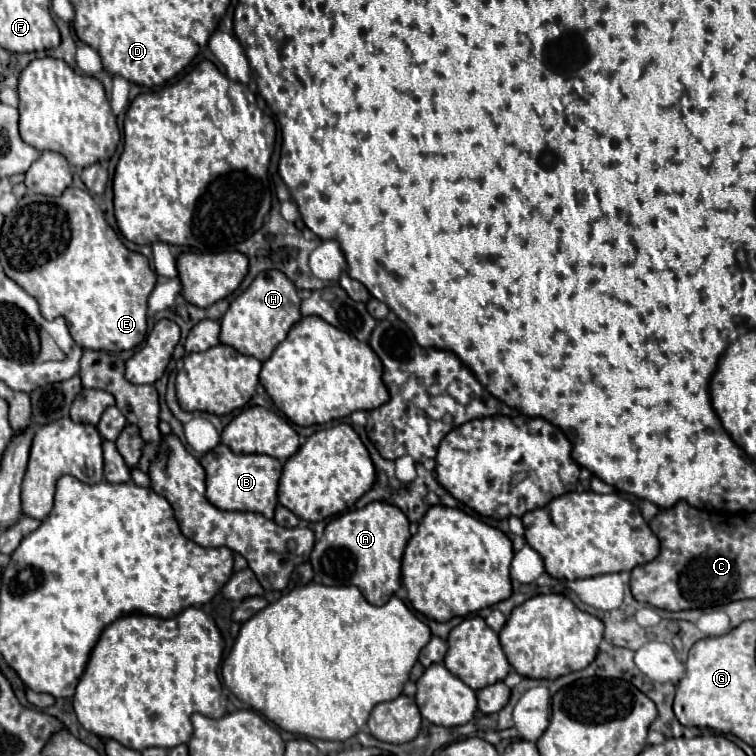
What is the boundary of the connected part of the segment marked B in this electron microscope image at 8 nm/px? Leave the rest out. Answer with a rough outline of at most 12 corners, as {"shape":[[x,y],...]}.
{"shape":[[234,454],[202,458],[206,498],[220,510],[274,518],[280,460]]}

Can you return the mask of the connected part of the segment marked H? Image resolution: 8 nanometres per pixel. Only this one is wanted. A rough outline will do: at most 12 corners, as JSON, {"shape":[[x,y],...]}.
{"shape":[[280,270],[256,276],[222,316],[220,342],[268,360],[300,316]]}

